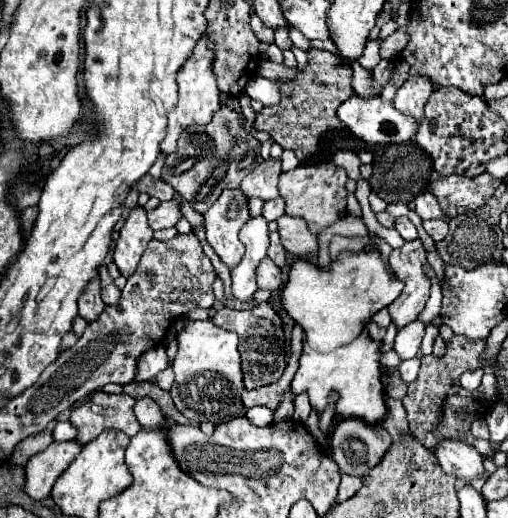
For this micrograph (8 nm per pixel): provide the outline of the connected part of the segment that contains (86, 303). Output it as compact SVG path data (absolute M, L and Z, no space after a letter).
M98 275L98 279L92 279L86 285L86 291L82 291L82 295L78 299L78 311L86 321L98 319L98 315L104 311L100 289L102 289L102 285L100 285L100 275Z

